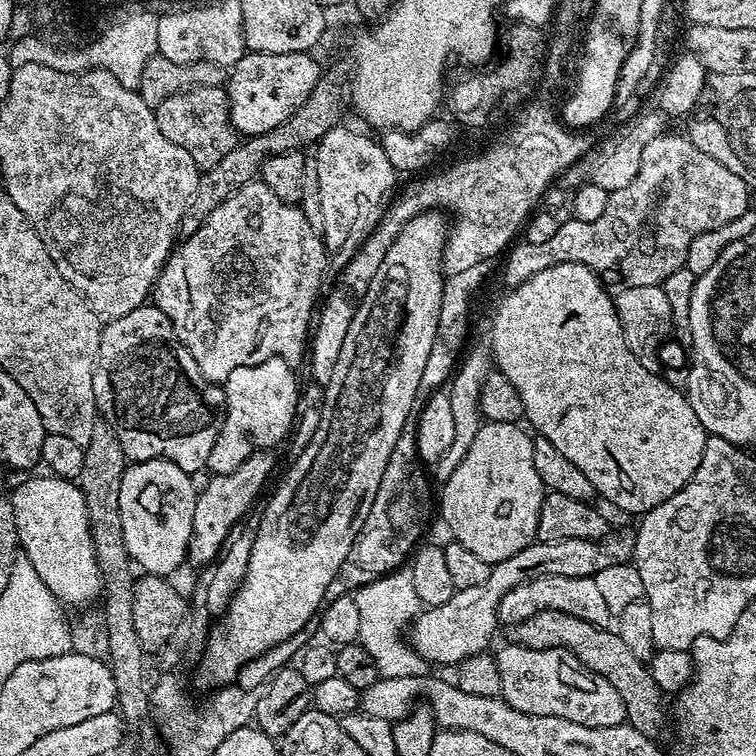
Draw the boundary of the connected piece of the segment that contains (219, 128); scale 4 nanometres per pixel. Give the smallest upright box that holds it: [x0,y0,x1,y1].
[154,87,238,170]

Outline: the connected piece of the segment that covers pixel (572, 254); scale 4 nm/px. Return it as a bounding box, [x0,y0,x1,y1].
[504,135,750,287]

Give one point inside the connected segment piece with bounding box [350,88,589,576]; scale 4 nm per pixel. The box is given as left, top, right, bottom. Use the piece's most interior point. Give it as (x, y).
(492, 194)

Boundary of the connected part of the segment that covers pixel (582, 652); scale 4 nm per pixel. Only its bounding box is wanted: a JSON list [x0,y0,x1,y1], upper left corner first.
[506,610,670,738]

